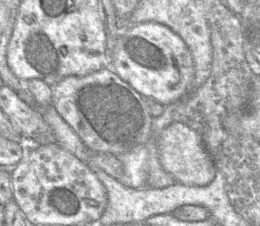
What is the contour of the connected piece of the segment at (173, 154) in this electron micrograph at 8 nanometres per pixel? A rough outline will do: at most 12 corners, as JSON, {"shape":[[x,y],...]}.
{"shape":[[181,122],[160,134],[162,167],[188,186],[217,168],[200,135]]}

